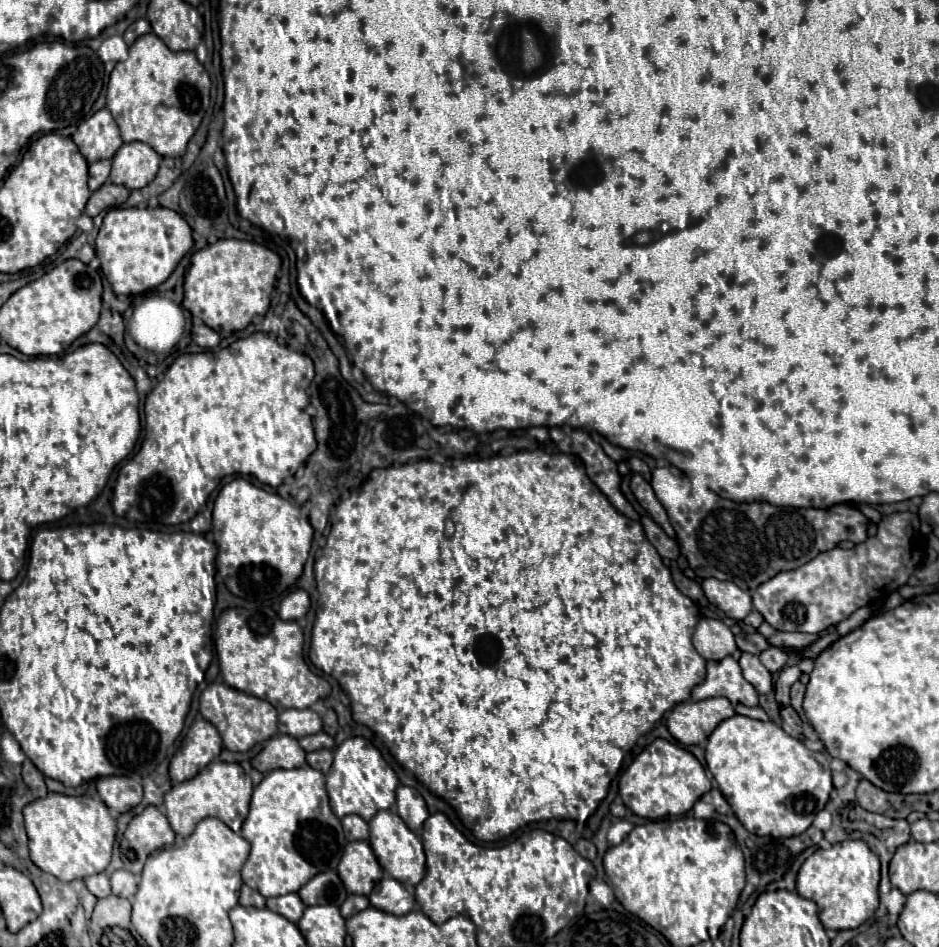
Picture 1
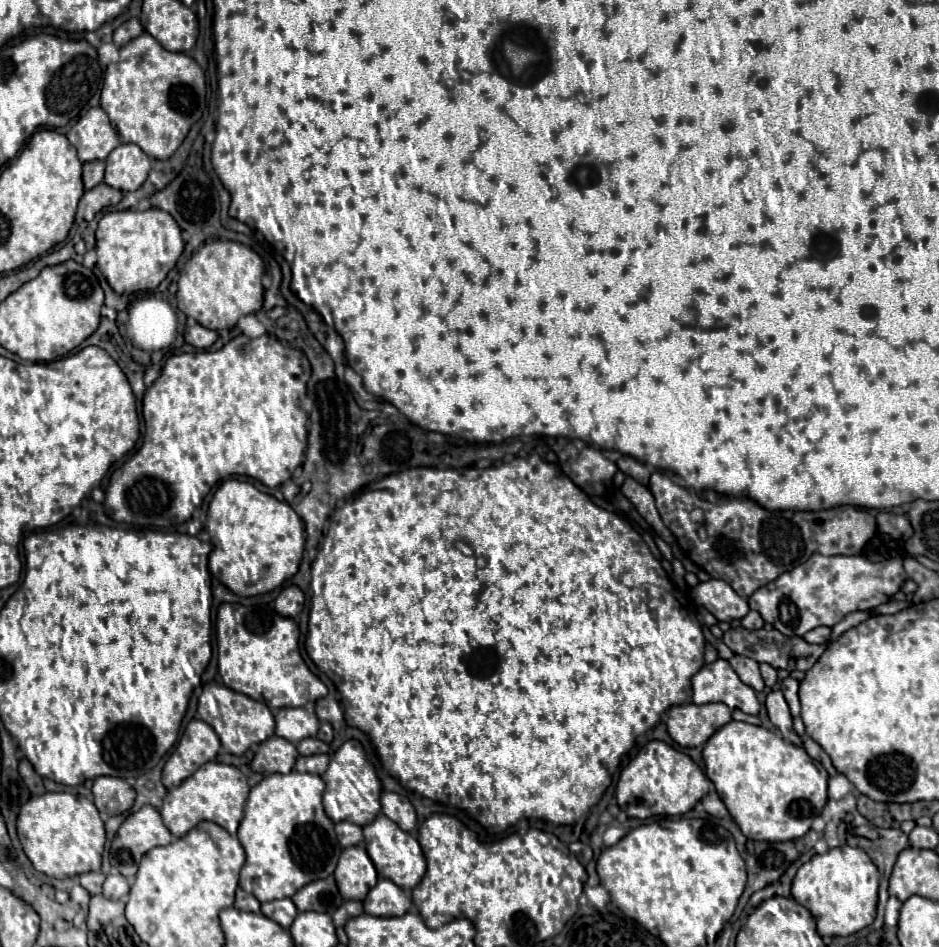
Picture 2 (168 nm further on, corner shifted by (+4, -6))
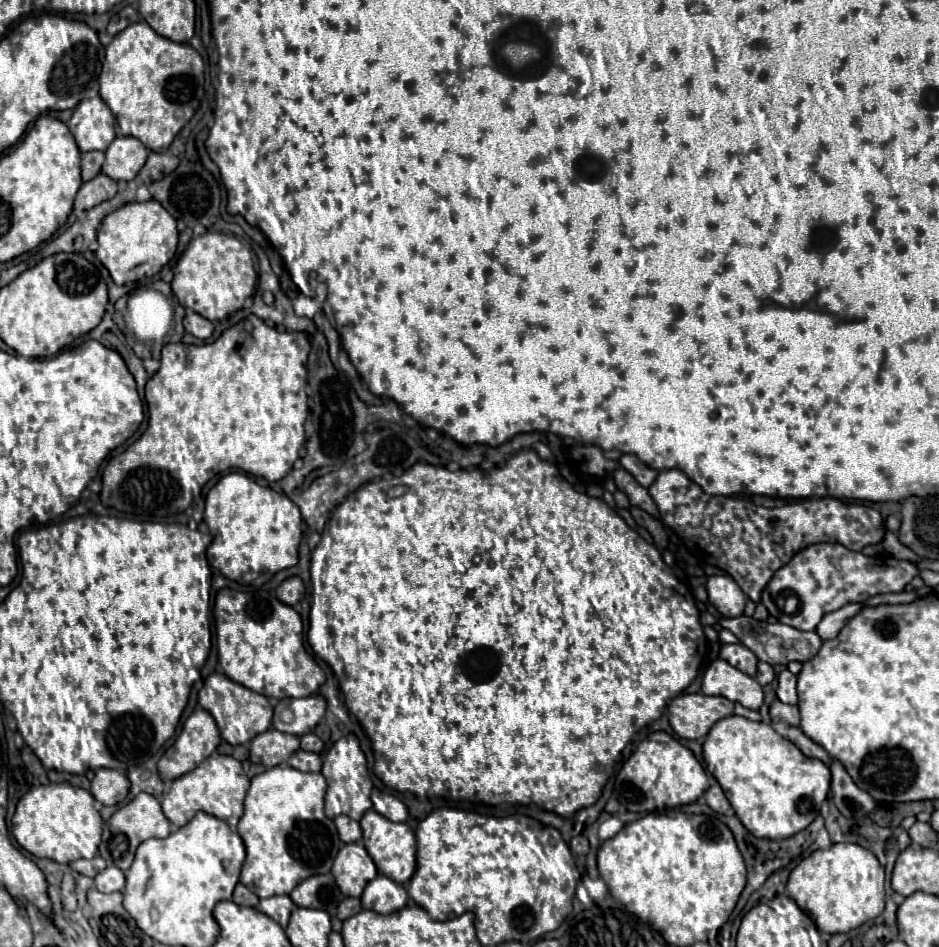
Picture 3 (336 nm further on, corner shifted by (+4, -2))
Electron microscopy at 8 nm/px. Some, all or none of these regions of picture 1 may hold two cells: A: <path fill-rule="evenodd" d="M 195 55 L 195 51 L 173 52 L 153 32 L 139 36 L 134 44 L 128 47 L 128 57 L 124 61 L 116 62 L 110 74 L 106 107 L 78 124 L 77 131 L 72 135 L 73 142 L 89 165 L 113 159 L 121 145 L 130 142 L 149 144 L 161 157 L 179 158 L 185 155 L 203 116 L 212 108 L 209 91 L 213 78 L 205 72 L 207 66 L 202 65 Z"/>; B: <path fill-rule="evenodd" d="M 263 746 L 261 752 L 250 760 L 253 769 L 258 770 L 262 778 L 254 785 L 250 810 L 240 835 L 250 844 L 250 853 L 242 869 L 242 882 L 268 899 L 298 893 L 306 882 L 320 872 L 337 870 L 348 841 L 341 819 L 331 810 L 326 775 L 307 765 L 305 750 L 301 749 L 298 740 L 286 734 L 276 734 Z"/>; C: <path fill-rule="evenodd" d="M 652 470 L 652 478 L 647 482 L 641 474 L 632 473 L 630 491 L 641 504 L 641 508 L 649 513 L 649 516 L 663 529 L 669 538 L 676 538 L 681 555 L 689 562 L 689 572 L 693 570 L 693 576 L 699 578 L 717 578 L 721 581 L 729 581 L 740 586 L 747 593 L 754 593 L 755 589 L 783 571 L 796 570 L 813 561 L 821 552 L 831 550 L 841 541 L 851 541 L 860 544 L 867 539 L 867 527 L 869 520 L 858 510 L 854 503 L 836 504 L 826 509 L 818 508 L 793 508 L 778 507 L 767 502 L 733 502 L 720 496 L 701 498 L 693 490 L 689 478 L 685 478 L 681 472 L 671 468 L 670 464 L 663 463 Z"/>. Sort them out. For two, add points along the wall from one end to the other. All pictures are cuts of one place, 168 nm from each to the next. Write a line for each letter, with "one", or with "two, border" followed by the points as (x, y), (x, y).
A: two, border (106, 107), (112, 115), (120, 137), (124, 142)
B: two, border (308, 765), (272, 769), (263, 776)
C: two, border (650, 482), (649, 484), (655, 497), (666, 511), (676, 537)

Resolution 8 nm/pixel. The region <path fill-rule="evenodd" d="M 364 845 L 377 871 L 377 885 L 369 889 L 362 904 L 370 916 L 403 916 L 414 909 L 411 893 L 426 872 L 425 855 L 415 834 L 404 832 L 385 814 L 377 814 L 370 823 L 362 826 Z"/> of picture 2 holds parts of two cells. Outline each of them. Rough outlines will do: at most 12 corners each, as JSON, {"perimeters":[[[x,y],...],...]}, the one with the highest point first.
{"perimeters":[[[385,814],[362,826],[378,879],[412,893],[426,872],[415,834]],[[378,879],[362,904],[364,913],[403,916],[414,909],[411,894]]]}

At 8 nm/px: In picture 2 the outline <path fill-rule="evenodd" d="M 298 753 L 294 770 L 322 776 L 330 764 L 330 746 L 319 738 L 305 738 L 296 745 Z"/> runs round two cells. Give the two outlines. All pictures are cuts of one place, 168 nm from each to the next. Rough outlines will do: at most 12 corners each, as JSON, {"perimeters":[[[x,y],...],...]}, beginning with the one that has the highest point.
{"perimeters":[[[305,738],[296,745],[301,756],[330,752],[319,738]],[[331,754],[297,757],[294,770],[322,776]]]}

